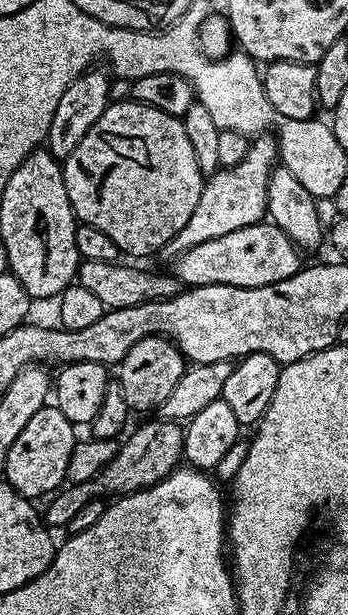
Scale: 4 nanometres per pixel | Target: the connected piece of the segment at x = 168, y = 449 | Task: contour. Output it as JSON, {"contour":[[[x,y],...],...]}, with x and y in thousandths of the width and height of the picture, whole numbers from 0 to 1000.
{"contour":[[[443,680],[437,686],[388,696],[382,702],[374,699],[356,709],[359,720],[353,714],[353,719],[339,725],[325,748],[270,779],[178,790],[132,816],[144,818],[132,821],[129,831],[124,824],[129,855],[144,860],[195,859],[204,841],[216,841],[216,834],[227,834],[227,828],[239,828],[239,821],[250,821],[264,811],[290,811],[305,808],[302,805],[325,805],[313,808],[385,805],[394,798],[422,795],[434,789],[486,777],[486,771],[509,764],[523,751],[520,732],[532,704],[506,686],[454,680]]]}

